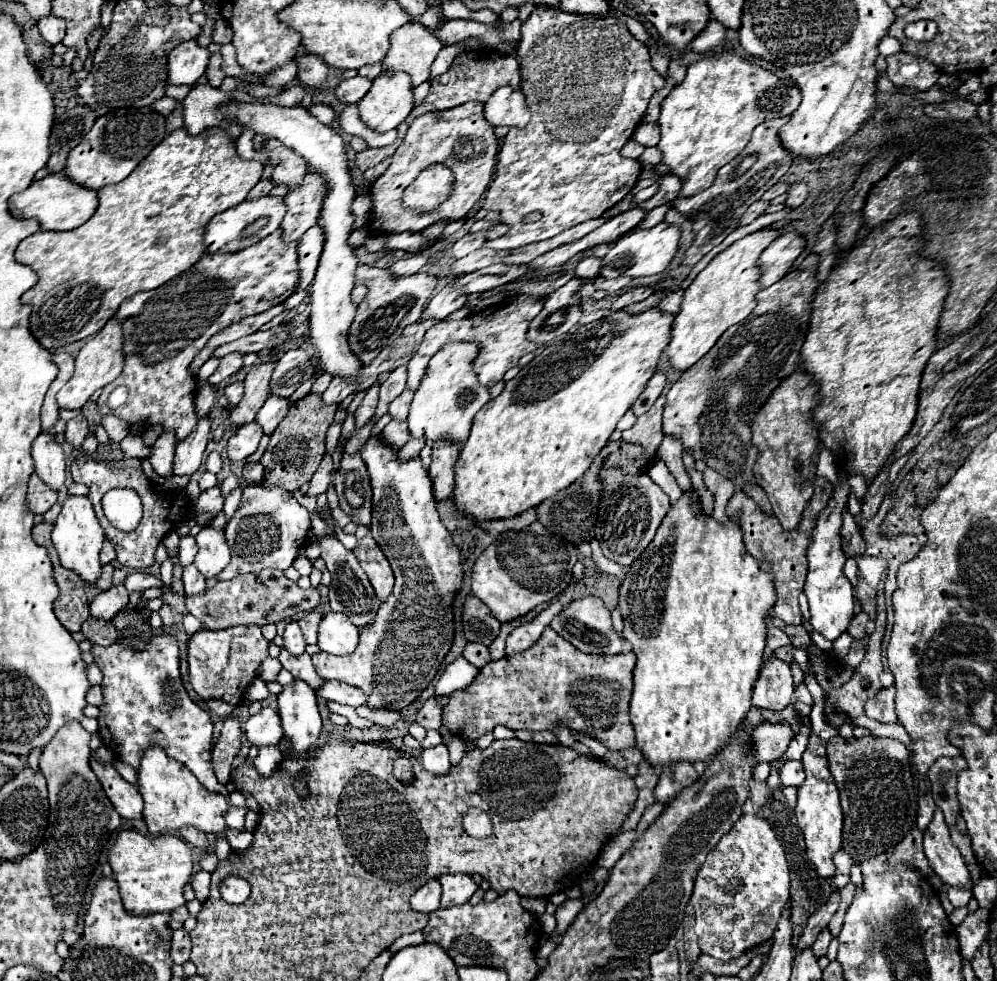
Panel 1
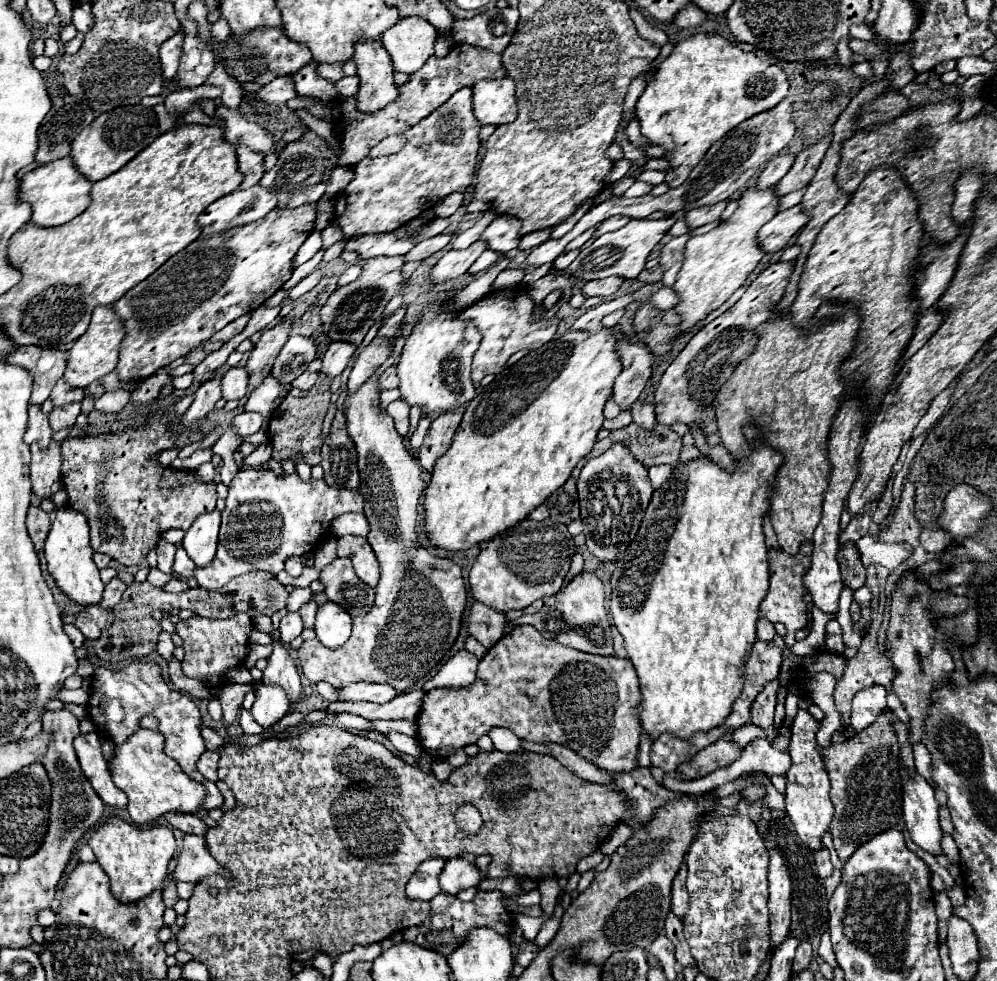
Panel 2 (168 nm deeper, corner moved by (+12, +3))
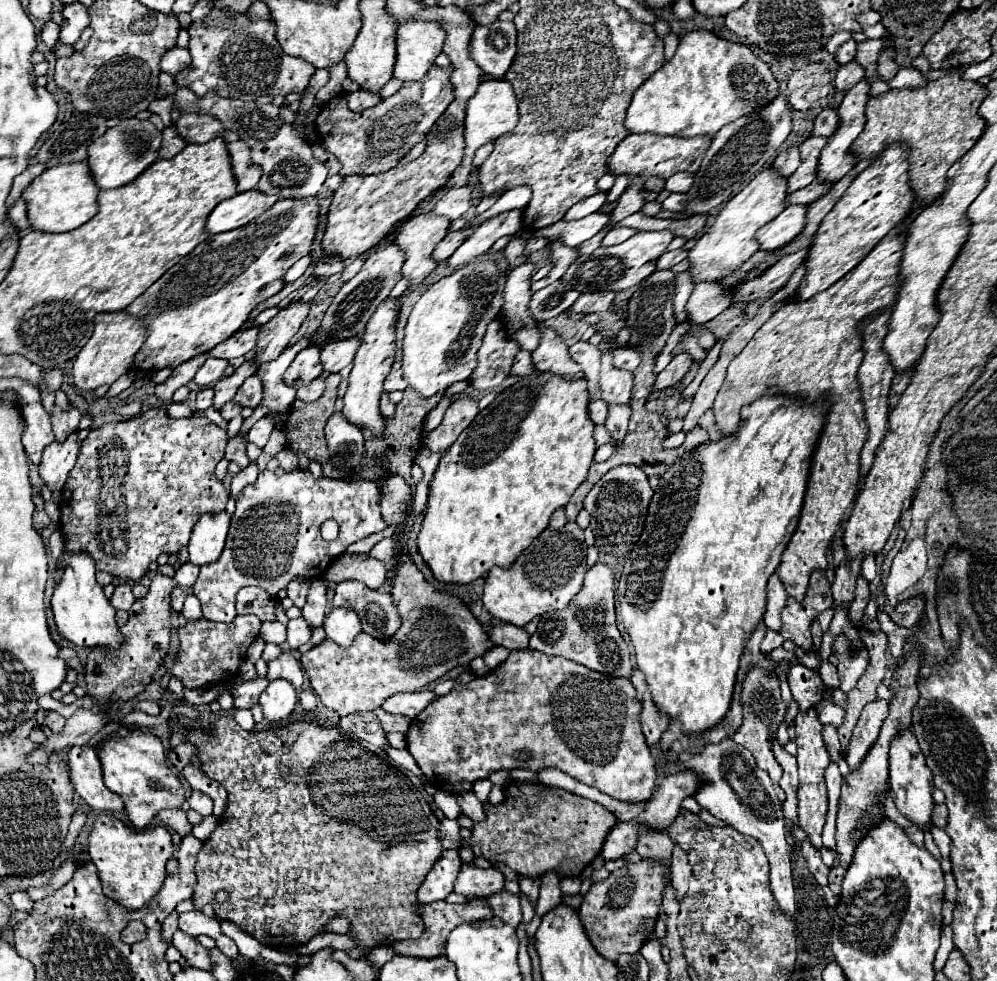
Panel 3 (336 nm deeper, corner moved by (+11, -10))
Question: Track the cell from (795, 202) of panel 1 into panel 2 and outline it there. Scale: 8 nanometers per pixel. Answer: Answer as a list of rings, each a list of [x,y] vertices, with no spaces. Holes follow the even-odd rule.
[[[826,136],[822,142],[818,142],[818,144],[810,146],[810,148],[806,148],[806,150],[802,150],[802,152],[796,156],[794,166],[792,166],[792,168],[788,170],[788,174],[774,186],[774,192],[776,192],[778,198],[808,186],[808,182],[810,182],[812,176],[816,174],[816,170],[818,170],[822,158],[824,158],[824,154],[826,154],[826,150],[828,150],[828,146],[830,146],[830,140],[832,140],[832,138]]]

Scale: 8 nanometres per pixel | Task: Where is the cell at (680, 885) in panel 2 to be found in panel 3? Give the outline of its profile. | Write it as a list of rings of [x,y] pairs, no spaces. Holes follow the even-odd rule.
[[[677,843],[673,845],[671,871],[673,871],[673,887],[677,891],[677,899],[681,901],[687,893],[687,881],[691,877],[691,869],[689,869],[689,863],[687,863],[687,853]]]

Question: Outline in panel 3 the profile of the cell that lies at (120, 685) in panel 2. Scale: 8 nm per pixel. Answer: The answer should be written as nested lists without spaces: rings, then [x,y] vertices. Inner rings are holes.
[[[193,791],[193,793],[191,793],[191,797],[187,799],[187,803],[191,805],[191,809],[199,811],[203,817],[213,815],[213,799],[211,799],[211,797],[207,797],[207,795],[203,795],[203,793]]]

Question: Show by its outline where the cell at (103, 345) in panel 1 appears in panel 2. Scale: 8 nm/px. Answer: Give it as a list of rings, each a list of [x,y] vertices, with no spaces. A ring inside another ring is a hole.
[[[110,306],[96,308],[94,314],[92,314],[90,328],[70,348],[68,366],[66,366],[66,372],[62,376],[64,382],[74,386],[74,388],[86,388],[94,380],[110,374],[116,368],[116,364],[118,364],[118,348],[120,348],[122,338],[124,338],[122,320],[116,316],[116,312]]]

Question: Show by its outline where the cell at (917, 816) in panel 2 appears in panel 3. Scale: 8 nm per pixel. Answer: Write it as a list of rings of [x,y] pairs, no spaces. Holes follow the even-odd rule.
[[[911,729],[897,733],[897,737],[891,741],[889,749],[889,783],[895,793],[895,805],[897,809],[915,821],[921,829],[925,825],[931,825],[931,811],[933,811],[933,785],[931,785],[931,769],[925,763],[925,757],[917,745],[917,739]]]

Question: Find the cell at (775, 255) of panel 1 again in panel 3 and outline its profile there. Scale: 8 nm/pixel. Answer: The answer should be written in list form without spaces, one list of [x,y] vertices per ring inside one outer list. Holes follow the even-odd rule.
[[[805,205],[785,207],[773,221],[769,221],[767,225],[763,225],[757,231],[759,249],[773,251],[773,249],[779,249],[781,245],[789,243],[791,239],[795,239],[801,233],[801,229],[805,227],[805,215],[807,215]]]

